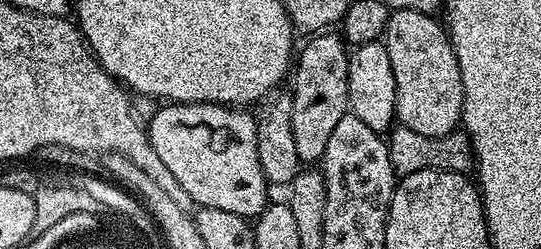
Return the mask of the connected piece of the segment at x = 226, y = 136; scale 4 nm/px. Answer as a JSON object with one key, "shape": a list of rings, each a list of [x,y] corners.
{"shape":[[[167,102],[155,112],[151,124],[146,125],[148,136],[151,138],[153,150],[169,166],[169,170],[185,186],[189,198],[193,198],[199,208],[216,208],[229,210],[229,214],[258,218],[267,207],[269,185],[265,174],[261,170],[261,158],[257,158],[257,123],[250,111],[239,106],[226,104],[180,104]]]}

